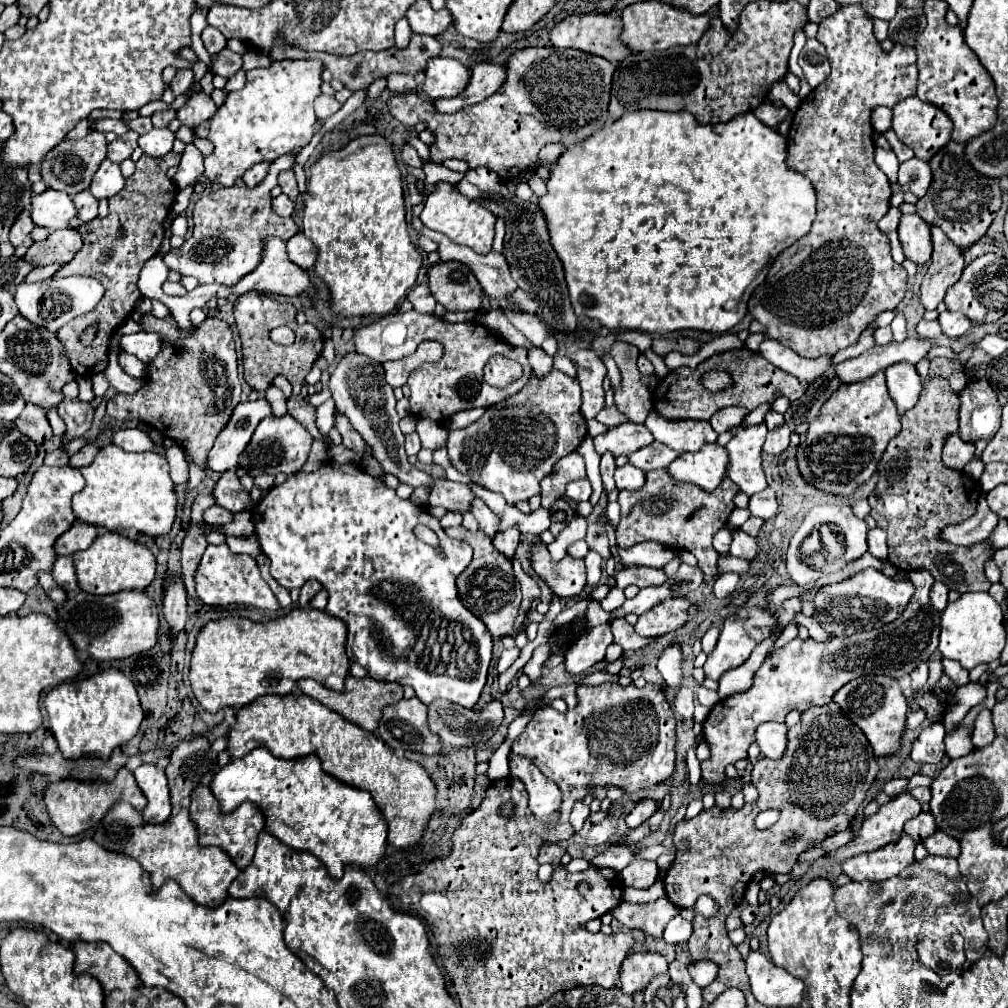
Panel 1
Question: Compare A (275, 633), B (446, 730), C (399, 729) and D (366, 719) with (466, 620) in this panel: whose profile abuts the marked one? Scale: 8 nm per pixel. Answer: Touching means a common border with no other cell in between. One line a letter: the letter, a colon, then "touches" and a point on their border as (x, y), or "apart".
A: touches (347, 631)
B: touches (451, 702)
C: touches (421, 701)
D: touches (385, 681)

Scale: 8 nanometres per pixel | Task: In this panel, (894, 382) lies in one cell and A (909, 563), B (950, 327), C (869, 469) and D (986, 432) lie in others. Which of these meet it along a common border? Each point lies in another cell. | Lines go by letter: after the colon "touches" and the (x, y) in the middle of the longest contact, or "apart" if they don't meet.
A: touches (916, 402)
B: apart
C: touches (889, 394)
D: apart

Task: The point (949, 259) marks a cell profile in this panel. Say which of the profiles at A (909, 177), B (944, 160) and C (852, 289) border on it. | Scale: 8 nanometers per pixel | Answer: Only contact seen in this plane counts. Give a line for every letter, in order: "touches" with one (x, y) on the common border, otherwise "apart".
A: apart
B: touches (947, 236)
C: apart

